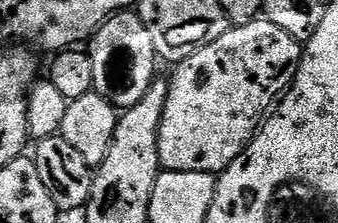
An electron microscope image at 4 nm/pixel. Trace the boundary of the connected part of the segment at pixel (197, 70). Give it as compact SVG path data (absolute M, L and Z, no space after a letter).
M259 19L227 29L220 39L207 41L188 59L177 62L178 70L169 78L168 103L164 103L164 115L160 119L159 166L163 170L221 175L246 150L272 106L294 82L303 48L303 42L292 39L288 31L280 31L276 23Z

